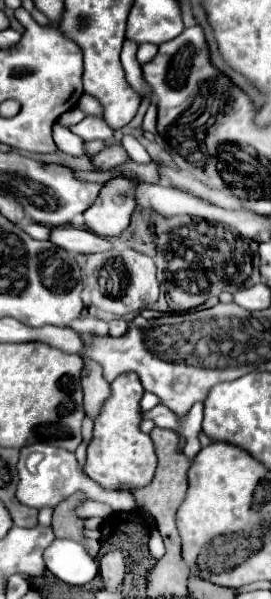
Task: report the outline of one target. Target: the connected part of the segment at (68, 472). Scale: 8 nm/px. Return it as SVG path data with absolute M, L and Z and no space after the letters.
M35 443L35 445L23 447L17 469L19 469L17 501L21 501L23 505L33 507L33 509L43 509L43 507L53 509L63 499L67 499L69 495L73 495L77 491L85 491L87 497L93 501L107 503L113 511L133 511L137 507L137 503L129 491L103 491L103 487L99 483L93 483L89 477L85 477L79 471L79 465L77 465L77 459L73 453L53 447L49 443Z

